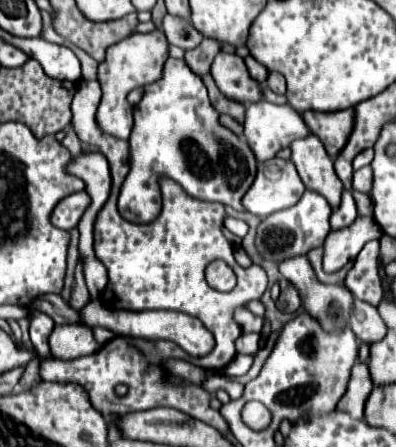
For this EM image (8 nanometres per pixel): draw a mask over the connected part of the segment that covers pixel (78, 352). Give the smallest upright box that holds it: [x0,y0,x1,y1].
[48,323,101,360]

